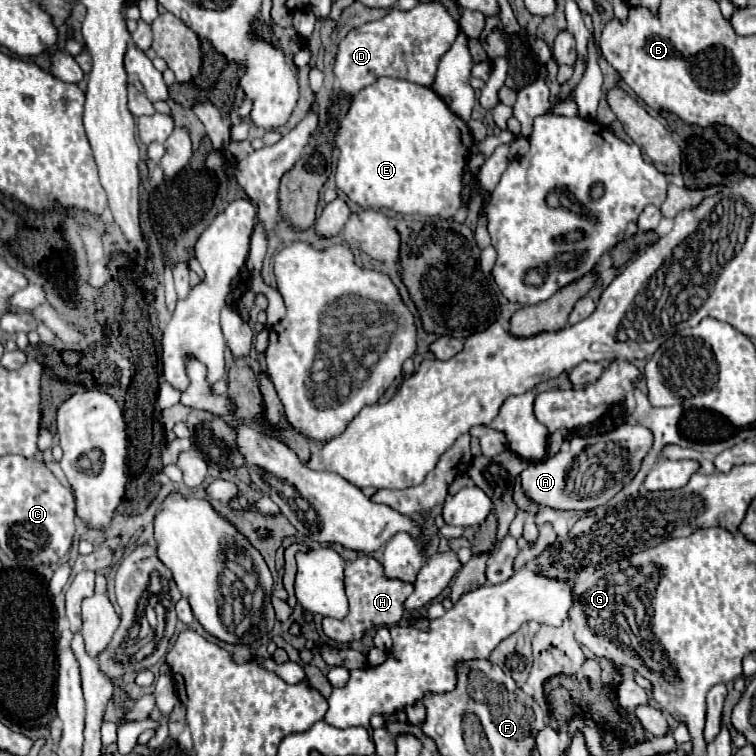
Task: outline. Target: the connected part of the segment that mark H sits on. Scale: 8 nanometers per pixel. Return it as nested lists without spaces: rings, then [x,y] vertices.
[[[357,557],[355,561],[345,565],[345,591],[349,597],[349,613],[343,619],[323,619],[323,633],[339,643],[353,643],[363,639],[363,635],[377,627],[393,627],[399,625],[405,609],[403,601],[413,593],[411,583],[403,583],[401,579],[387,579],[383,575],[383,563],[373,557]]]

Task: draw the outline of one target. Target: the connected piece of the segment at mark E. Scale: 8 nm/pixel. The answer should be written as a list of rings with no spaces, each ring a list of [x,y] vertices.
[[[379,77],[353,97],[341,121],[335,145],[341,151],[337,163],[337,187],[363,209],[391,209],[395,213],[419,213],[429,217],[453,217],[461,205],[461,175],[473,137],[463,119],[431,89],[397,77]]]

